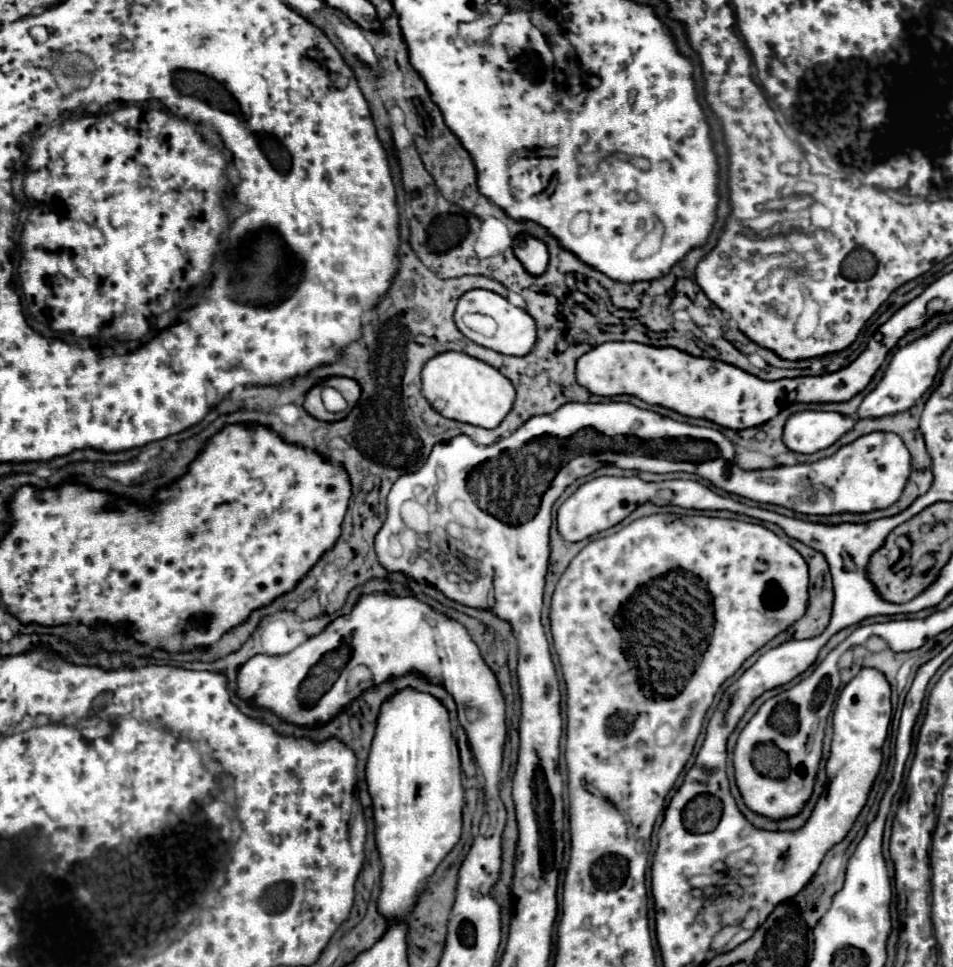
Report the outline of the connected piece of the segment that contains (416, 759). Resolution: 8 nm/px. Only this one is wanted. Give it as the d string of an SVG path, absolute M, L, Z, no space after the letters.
M403 690L383 704L377 734L367 760L367 786L373 798L375 840L383 864L379 912L387 918L403 918L405 912L411 910L411 904L423 890L423 880L435 872L437 864L461 838L461 808L465 804L465 796L461 788L459 765L459 750L451 736L449 716L437 698L415 690Z

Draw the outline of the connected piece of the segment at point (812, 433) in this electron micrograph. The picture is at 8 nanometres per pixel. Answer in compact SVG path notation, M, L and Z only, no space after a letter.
M797 412L793 414L783 432L783 440L789 450L801 454L813 454L817 450L829 448L843 434L847 434L857 420L833 412Z

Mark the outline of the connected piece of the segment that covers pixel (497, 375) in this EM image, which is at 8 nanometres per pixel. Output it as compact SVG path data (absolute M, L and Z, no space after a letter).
M453 350L441 352L425 362L421 370L421 392L429 400L429 404L441 402L441 416L481 428L499 426L515 400L513 384L499 370L469 354Z

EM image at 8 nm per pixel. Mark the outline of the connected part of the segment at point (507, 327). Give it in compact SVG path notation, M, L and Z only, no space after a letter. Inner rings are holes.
M469 290L467 294L463 294L457 302L457 310L455 310L455 324L457 328L461 330L461 334L465 334L469 340L473 340L475 344L479 346L485 346L485 348L491 348L495 352L501 352L501 354L511 354L511 356L525 356L533 350L535 346L535 320L521 308L513 306L507 298L495 294L495 292L489 292L489 290ZM467 312L475 312L475 314L483 314L483 316L491 316L495 322L497 322L497 332L491 336L491 338L483 338L481 334L473 332L473 330L467 330L465 324L463 324L463 314Z

